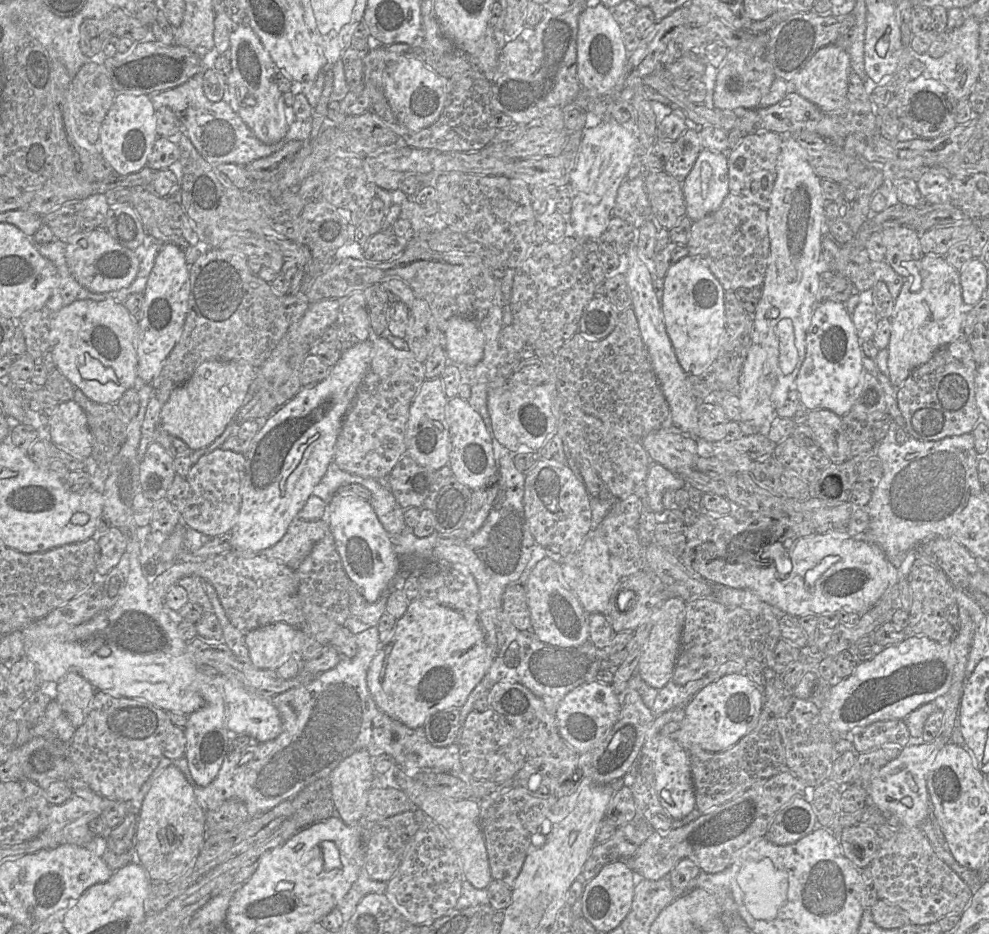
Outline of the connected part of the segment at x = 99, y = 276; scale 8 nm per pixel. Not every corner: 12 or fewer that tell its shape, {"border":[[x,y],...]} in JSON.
{"border":[[105,230],[66,241],[73,277],[94,293],[128,287],[137,253]]}

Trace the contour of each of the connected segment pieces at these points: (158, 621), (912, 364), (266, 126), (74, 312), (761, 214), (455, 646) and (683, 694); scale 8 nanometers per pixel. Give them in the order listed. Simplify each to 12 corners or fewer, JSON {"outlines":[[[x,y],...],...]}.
{"outlines":[[[139,561],[120,598],[79,625],[21,630],[41,684],[185,715],[223,700],[228,731],[276,738],[271,698],[199,670]],[[909,263],[889,319],[888,378],[962,334],[959,271]],[[247,24],[230,36],[224,101],[263,143],[289,123],[279,70]],[[124,304],[54,312],[49,351],[92,401],[138,385],[138,321]],[[729,192],[686,246],[726,291],[761,288],[767,212]],[[417,598],[366,680],[414,729],[462,707],[490,657],[479,621]],[[714,677],[685,685],[669,681],[651,707],[655,716],[686,705]]]}

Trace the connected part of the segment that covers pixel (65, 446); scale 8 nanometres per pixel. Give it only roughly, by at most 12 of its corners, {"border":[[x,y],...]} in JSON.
{"border":[[75,400],[58,404],[49,434],[59,448],[90,457],[87,417]]}

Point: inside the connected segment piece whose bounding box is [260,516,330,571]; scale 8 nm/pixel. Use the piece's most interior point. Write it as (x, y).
(301, 535)

